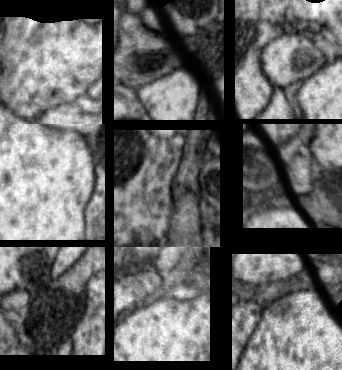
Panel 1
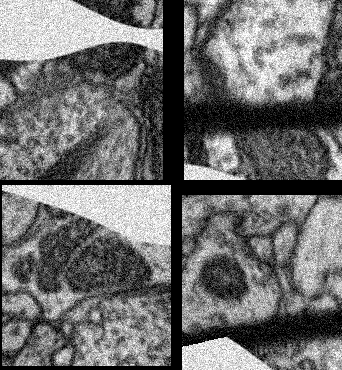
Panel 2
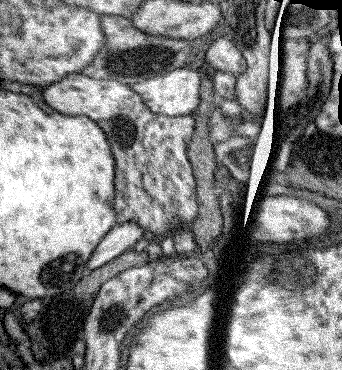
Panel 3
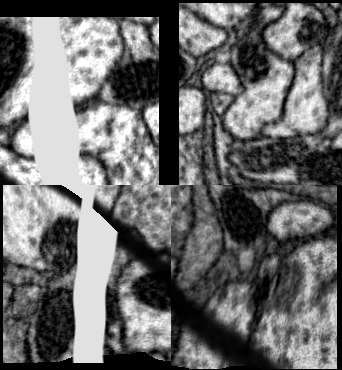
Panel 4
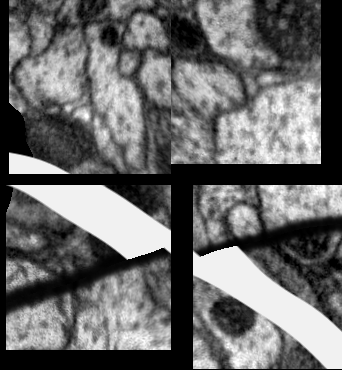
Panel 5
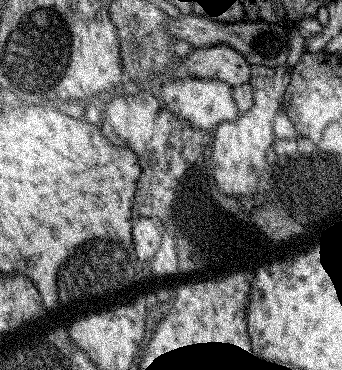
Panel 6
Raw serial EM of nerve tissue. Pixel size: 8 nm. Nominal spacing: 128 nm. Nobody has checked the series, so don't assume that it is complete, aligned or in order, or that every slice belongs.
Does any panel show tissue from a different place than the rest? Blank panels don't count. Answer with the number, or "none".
2

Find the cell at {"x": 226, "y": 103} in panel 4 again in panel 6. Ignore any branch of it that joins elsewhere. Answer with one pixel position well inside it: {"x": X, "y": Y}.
{"x": 243, "y": 95}

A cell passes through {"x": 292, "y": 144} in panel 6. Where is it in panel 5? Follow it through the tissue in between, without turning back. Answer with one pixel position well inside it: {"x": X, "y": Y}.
{"x": 84, "y": 115}

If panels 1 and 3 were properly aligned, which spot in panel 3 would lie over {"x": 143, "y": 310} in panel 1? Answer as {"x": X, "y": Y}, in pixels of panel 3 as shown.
{"x": 190, "y": 297}

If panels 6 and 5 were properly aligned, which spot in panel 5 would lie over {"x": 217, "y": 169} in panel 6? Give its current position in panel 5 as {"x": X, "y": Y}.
{"x": 143, "y": 144}

